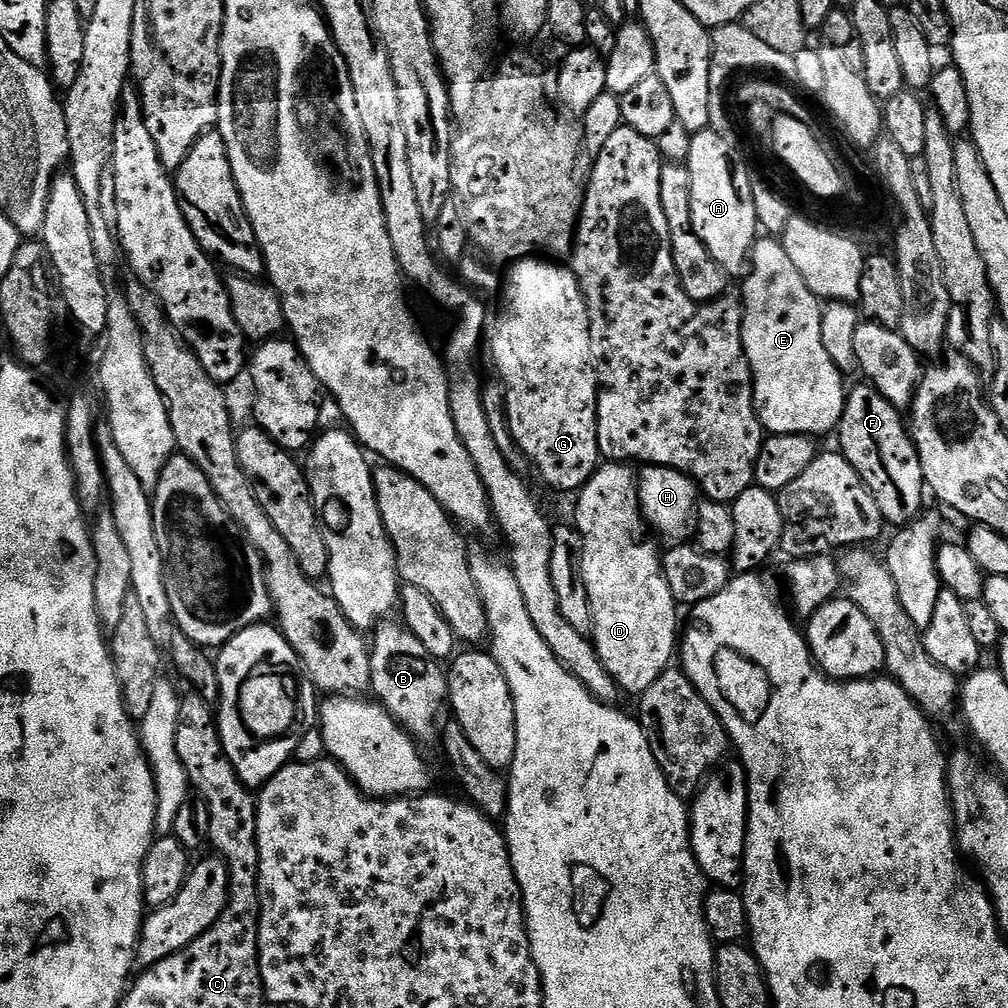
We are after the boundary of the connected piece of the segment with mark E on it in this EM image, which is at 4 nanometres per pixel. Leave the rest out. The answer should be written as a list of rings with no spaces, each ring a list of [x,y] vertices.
[[[757,239],[752,245],[750,267],[744,280],[744,352],[748,355],[748,365],[752,367],[752,390],[756,402],[756,414],[764,425],[765,433],[773,436],[794,434],[817,438],[823,432],[837,431],[840,419],[844,417],[845,373],[826,354],[822,346],[822,311],[821,301],[806,286],[802,274],[790,262],[783,243],[779,239]]]

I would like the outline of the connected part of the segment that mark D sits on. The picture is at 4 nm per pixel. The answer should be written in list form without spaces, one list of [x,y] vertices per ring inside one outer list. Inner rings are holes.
[[[606,462],[597,467],[577,493],[574,528],[583,540],[580,569],[592,612],[592,641],[599,658],[623,691],[643,695],[675,659],[680,640],[677,604],[665,578],[661,549],[648,533],[637,502],[636,474],[627,463]]]

